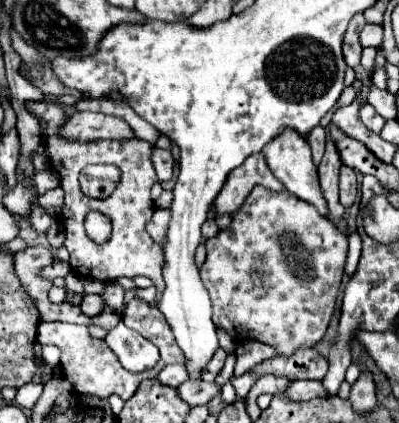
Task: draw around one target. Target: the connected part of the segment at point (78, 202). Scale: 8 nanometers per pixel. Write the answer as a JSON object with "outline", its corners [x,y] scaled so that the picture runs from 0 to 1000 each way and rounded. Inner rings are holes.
{"outline":[[[88,239],[73,243],[73,258],[83,258],[98,277],[118,286],[118,338],[128,352],[123,385],[143,404],[153,442],[163,452],[163,485],[153,504],[153,522],[163,537],[163,584],[178,603],[173,622],[178,636],[208,655],[233,655],[258,669],[288,664],[293,655],[338,655],[363,650],[373,655],[398,693],[393,712],[409,688],[409,655],[404,655],[404,622],[409,622],[409,584],[378,565],[378,556],[363,546],[368,522],[383,508],[383,475],[378,475],[378,442],[393,428],[388,400],[378,385],[378,338],[333,329],[333,333],[223,333],[223,338],[193,338],[193,333],[158,333],[143,319],[143,305],[163,286],[163,267],[148,248],[128,239]],[[223,385],[283,385],[303,404],[303,428],[288,442],[288,452],[263,470],[233,470],[208,461],[198,437],[198,409]],[[223,499],[248,499],[268,508],[283,522],[283,556],[263,574],[238,574],[213,551],[213,513]]]}

